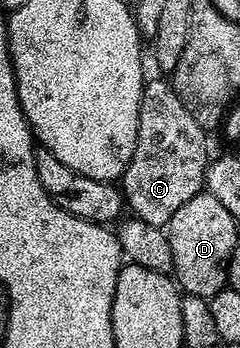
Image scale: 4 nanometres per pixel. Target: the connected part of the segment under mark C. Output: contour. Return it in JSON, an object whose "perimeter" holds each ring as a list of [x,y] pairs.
{"perimeter":[[[161,76],[158,77],[150,77],[141,93],[135,152],[119,179],[119,186],[123,191],[124,205],[128,209],[129,206],[133,209],[130,210],[132,217],[143,220],[152,226],[165,228],[168,227],[171,216],[175,216],[175,212],[179,212],[179,208],[183,208],[183,204],[187,204],[187,200],[191,200],[191,196],[205,190],[205,169],[209,167],[211,153],[209,154],[209,146],[205,143],[207,131],[199,124],[195,124],[195,116],[191,116],[191,112],[187,112],[187,104],[183,104],[183,100],[179,100],[172,81]]]}

